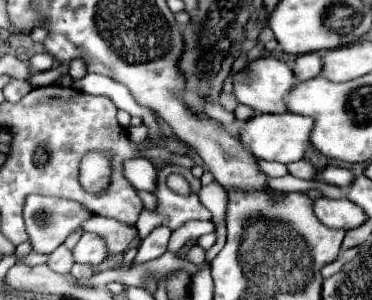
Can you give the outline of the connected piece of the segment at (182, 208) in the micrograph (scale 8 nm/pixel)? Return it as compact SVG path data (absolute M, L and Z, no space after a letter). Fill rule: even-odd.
M182 166L162 168L162 172L158 172L158 192L156 192L158 210L154 214L142 210L142 216L136 222L140 238L146 238L156 226L168 226L176 230L188 220L210 220L212 218L210 212L198 200L198 190L200 190L200 182L198 178L192 176L188 168ZM168 174L182 174L192 188L190 196L168 196L168 184L166 184Z

